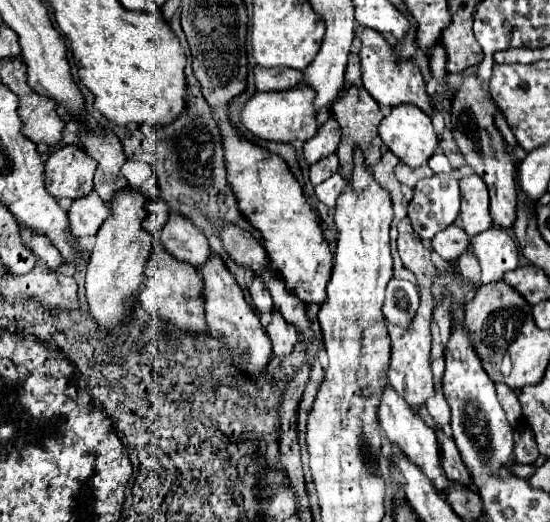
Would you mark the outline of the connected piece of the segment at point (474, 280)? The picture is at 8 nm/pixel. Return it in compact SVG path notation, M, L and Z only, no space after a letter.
M465 252L465 254L459 258L459 270L461 270L461 274L463 274L471 284L475 284L475 286L481 284L481 268L479 268L479 262L477 262L477 258L475 258L473 254Z

